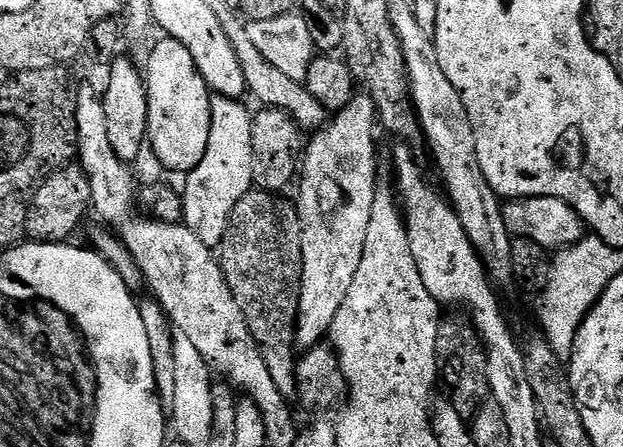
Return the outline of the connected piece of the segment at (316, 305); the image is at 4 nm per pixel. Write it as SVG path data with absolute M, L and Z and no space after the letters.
M365 91L358 92L341 109L332 114L331 120L322 125L320 129L308 138L303 149L303 164L299 169L299 185L301 181L301 194L295 197L297 214L301 220L301 234L303 235L303 275L301 276L301 294L299 295L299 311L297 312L297 339L295 342L298 350L313 349L322 344L330 336L330 329L339 315L339 307L343 307L343 299L347 299L347 291L351 291L351 282L355 279L355 271L359 271L359 259L363 259L363 247L367 243L367 223L371 223L371 203L375 203L375 187L379 182L377 176L377 141L373 132L378 132L377 108Z

